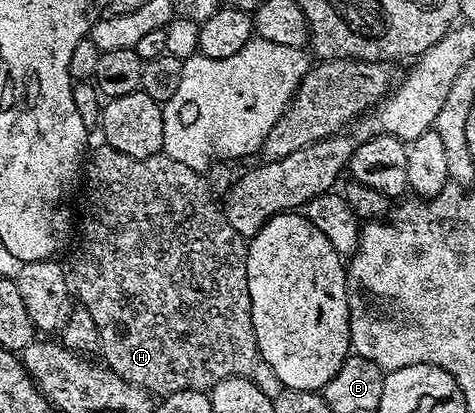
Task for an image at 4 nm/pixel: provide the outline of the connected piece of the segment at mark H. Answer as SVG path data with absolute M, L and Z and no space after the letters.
M99 144L90 151L85 162L85 185L83 190L83 223L78 223L79 255L75 258L75 278L73 274L73 294L78 305L88 310L99 333L98 349L103 352L102 361L117 376L129 380L129 384L140 386L152 396L176 394L182 390L210 391L223 378L247 376L252 373L256 362L260 361L259 345L253 328L251 297L247 279L248 239L242 238L224 216L217 195L210 190L206 177L193 168L185 168L178 160L173 160L162 152L148 158L125 156L112 146Z

